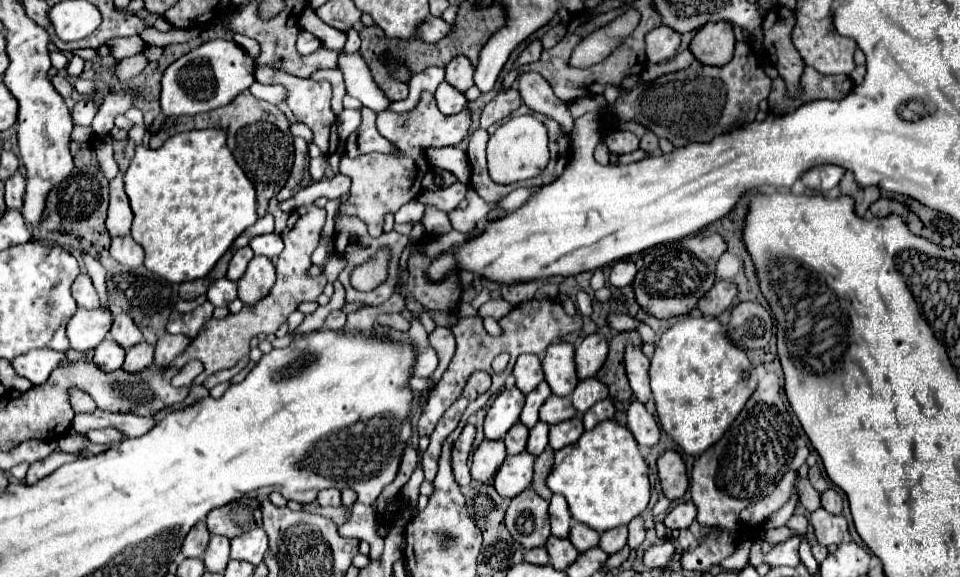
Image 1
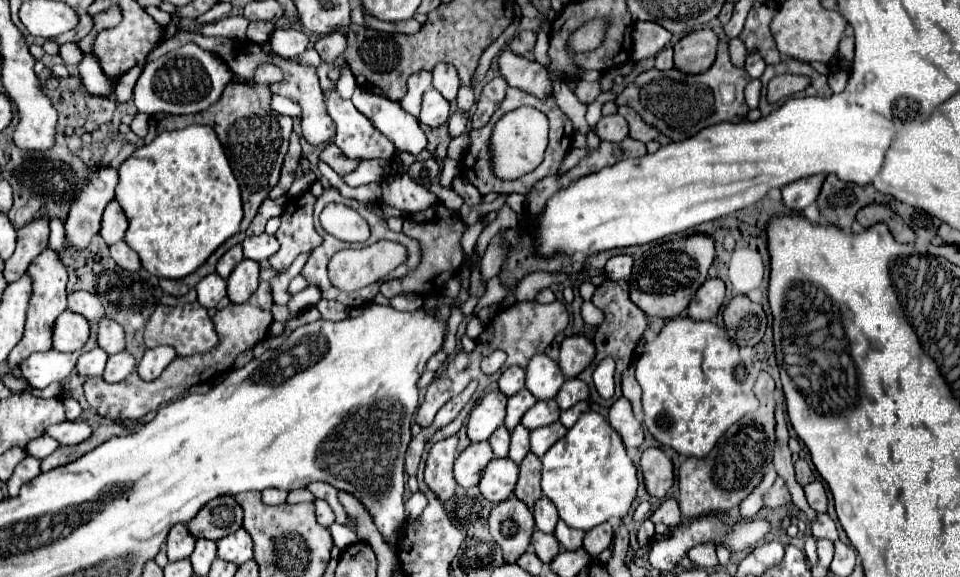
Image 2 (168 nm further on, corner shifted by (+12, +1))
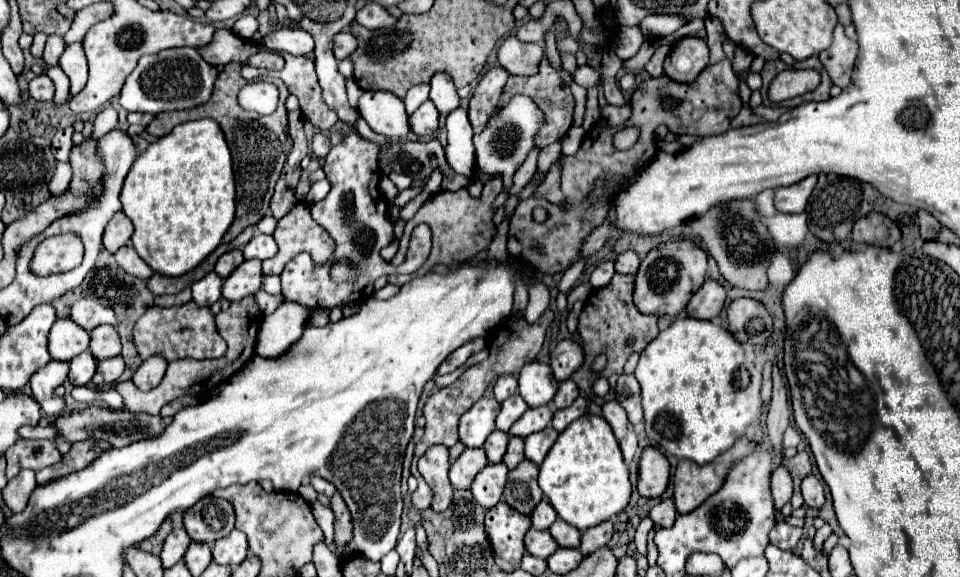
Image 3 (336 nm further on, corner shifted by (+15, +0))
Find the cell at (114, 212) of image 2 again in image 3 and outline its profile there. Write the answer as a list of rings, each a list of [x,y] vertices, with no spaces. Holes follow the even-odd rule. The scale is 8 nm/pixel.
[[[116,212],[110,222],[106,224],[106,230],[104,230],[104,248],[108,252],[116,252],[120,246],[128,244],[130,242],[130,236],[132,236],[132,222],[128,220],[128,216],[124,212]]]

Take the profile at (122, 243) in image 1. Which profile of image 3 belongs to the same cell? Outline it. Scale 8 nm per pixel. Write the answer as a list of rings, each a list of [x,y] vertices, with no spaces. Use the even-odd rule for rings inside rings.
[[[132,246],[120,248],[120,250],[114,254],[114,258],[116,258],[118,266],[120,266],[124,272],[128,272],[128,274],[140,278],[140,280],[148,280],[148,278],[154,274],[152,268],[136,254],[136,250],[134,250]]]

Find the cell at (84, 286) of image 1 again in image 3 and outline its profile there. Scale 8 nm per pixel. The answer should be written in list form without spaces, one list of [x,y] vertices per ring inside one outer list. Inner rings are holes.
[[[80,298],[78,302],[74,302],[70,318],[88,332],[94,330],[98,324],[116,324],[114,312],[94,298]]]

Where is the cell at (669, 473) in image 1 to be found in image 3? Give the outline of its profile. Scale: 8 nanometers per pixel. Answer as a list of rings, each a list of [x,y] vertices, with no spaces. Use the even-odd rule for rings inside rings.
[[[644,448],[640,458],[638,492],[644,498],[658,498],[668,488],[670,462],[658,448]]]

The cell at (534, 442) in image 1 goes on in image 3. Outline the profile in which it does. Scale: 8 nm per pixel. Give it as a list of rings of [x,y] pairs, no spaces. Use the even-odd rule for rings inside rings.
[[[510,436],[508,450],[506,450],[502,462],[508,466],[508,470],[514,470],[522,460],[524,460],[524,438]]]

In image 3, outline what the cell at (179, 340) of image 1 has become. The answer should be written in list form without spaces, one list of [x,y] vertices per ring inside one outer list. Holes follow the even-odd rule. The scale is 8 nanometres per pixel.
[[[150,356],[148,360],[144,360],[140,364],[140,368],[134,372],[132,380],[142,392],[148,392],[160,384],[160,380],[164,378],[166,366],[168,366],[168,362],[164,362],[162,356]]]

